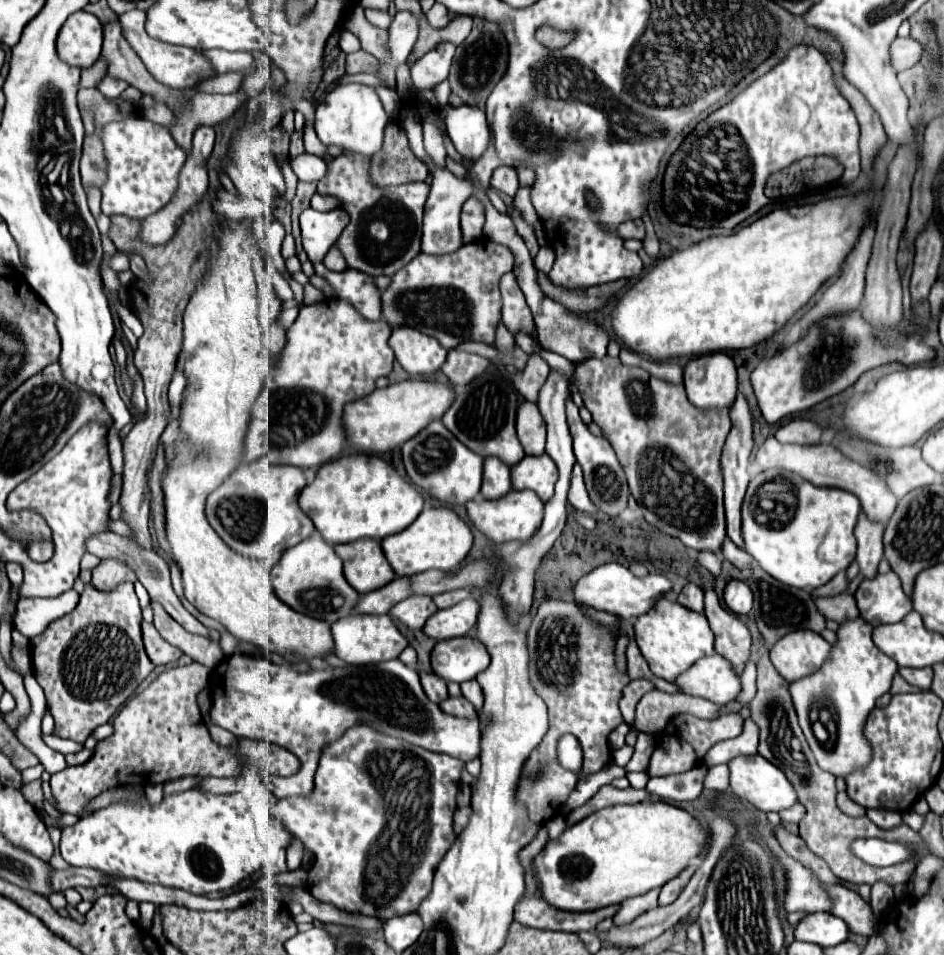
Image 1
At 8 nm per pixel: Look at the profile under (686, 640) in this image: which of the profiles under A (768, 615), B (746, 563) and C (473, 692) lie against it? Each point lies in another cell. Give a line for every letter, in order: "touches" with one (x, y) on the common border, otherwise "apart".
A: apart
B: apart
C: apart

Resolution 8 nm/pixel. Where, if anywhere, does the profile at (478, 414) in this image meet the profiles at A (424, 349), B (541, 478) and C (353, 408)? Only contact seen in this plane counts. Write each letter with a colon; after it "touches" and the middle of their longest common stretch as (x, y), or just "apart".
A: apart
B: touches (517, 462)
C: touches (450, 403)

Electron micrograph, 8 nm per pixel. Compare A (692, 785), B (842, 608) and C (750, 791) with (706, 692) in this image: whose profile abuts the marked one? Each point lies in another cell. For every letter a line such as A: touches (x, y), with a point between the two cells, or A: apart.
A: apart
B: apart
C: apart

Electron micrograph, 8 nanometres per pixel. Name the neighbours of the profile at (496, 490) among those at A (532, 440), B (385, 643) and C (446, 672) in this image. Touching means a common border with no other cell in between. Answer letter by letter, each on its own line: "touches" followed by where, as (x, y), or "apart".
A: apart
B: apart
C: apart

